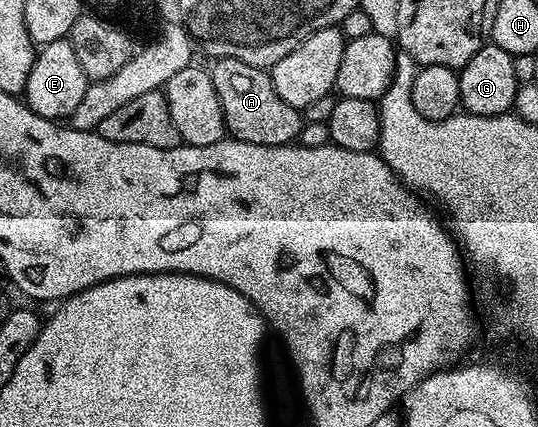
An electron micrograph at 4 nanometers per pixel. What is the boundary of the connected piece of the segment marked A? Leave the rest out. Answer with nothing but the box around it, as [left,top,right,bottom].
[212,59,302,147]

